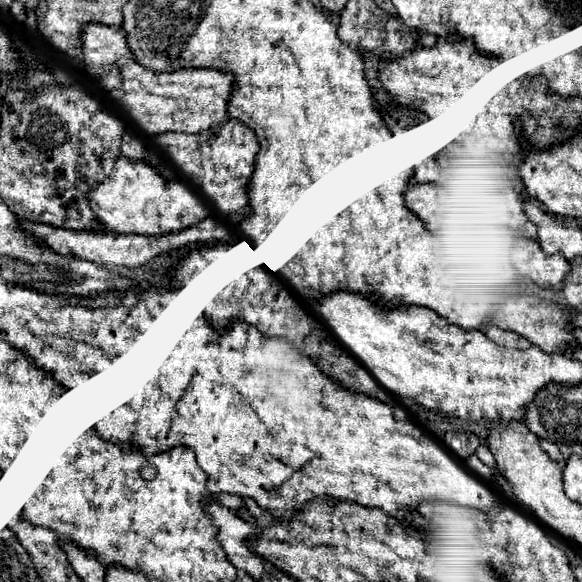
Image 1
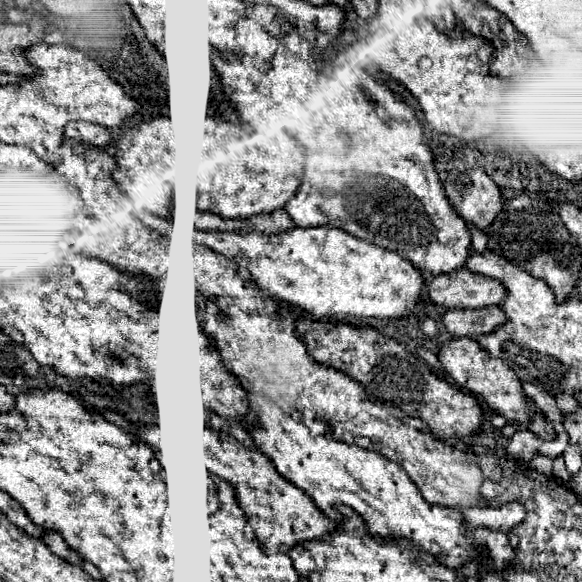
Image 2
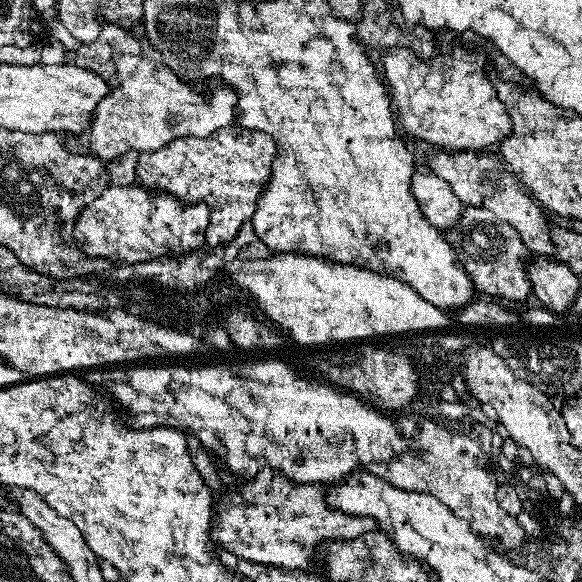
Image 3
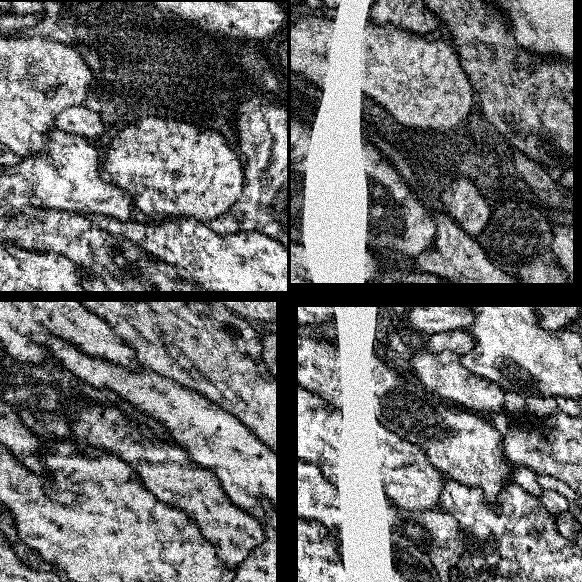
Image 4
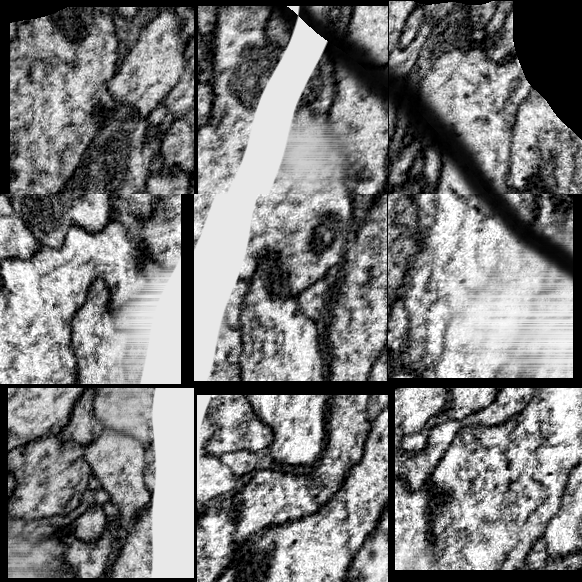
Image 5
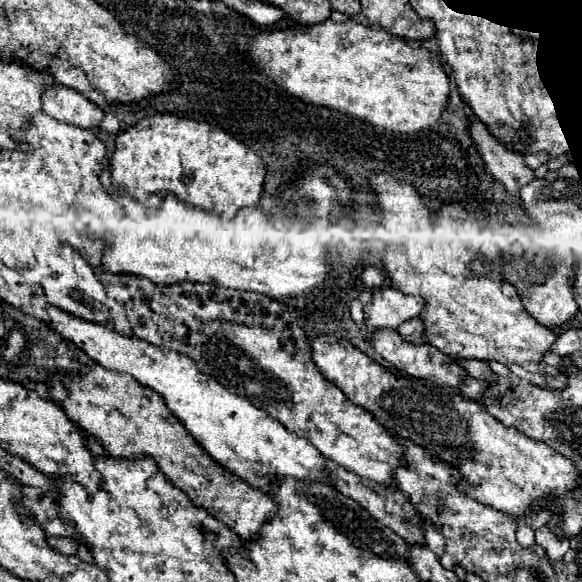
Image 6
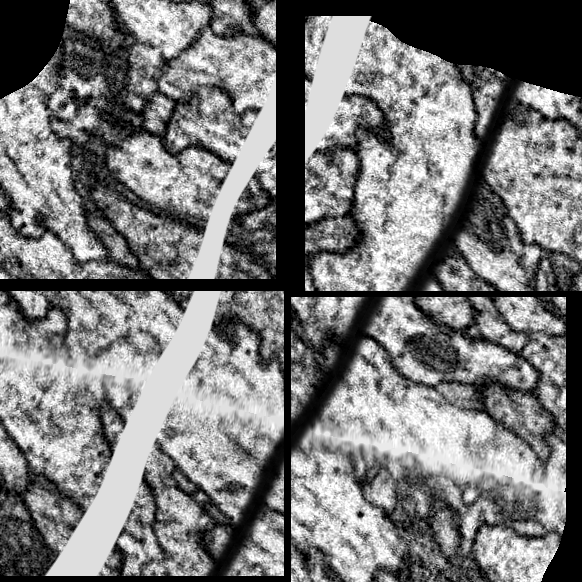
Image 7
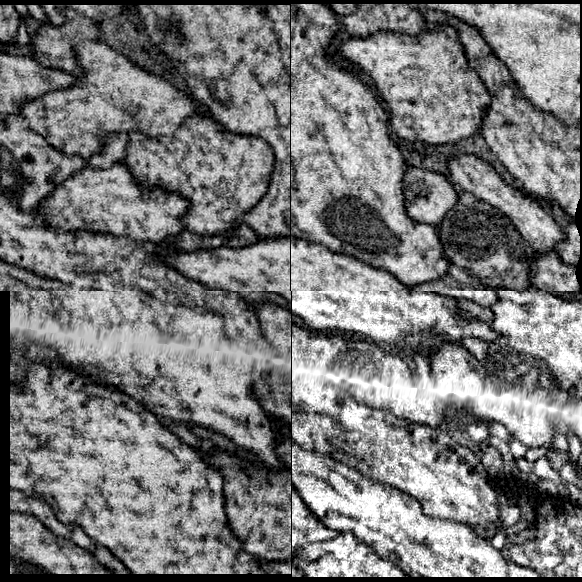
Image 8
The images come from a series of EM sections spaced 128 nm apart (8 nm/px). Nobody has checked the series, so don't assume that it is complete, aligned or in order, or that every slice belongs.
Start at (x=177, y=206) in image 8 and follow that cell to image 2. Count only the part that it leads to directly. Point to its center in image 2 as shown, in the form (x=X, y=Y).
(x=79, y=192)

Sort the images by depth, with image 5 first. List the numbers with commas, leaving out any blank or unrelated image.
5, 7, 1, 3, 8, 2, 4, 6

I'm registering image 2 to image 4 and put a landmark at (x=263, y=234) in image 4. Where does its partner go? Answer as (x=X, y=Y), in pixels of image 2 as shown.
(x=327, y=226)

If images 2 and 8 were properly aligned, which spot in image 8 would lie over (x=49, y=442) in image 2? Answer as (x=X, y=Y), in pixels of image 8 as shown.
(x=79, y=440)

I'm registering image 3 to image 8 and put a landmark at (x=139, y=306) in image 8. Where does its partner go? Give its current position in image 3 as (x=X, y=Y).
(x=139, y=336)

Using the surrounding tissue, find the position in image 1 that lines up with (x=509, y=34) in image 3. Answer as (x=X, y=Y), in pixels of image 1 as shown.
(x=499, y=24)

